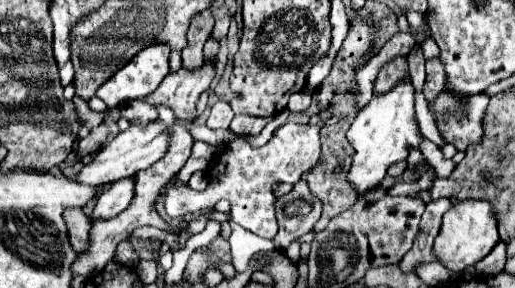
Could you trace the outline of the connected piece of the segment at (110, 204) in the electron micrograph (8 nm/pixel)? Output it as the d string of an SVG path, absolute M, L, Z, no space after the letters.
M126 177L126 179L116 181L114 185L110 185L110 189L106 189L98 197L94 215L90 219L92 221L96 221L96 219L110 219L110 217L116 217L118 213L122 213L122 209L134 197L134 185L136 185L134 181L136 181L136 177Z

